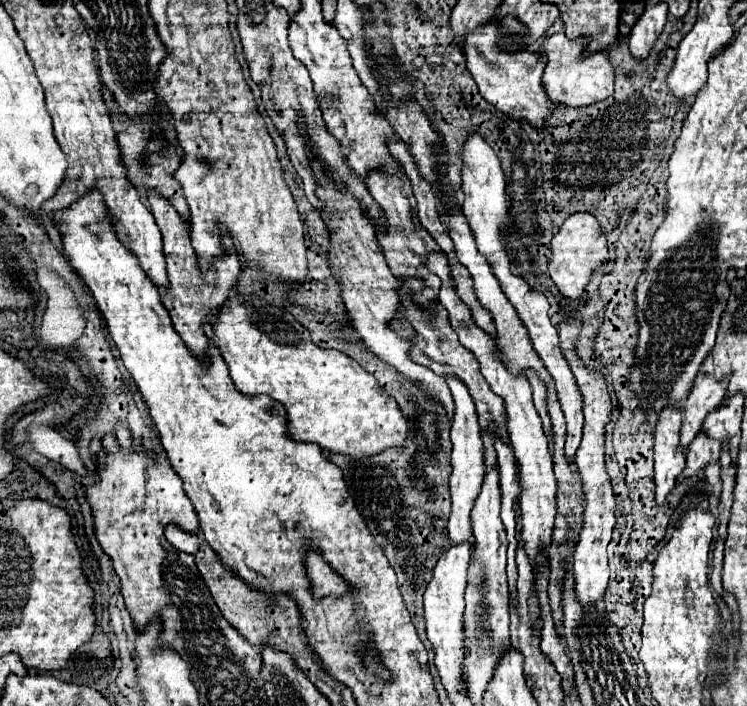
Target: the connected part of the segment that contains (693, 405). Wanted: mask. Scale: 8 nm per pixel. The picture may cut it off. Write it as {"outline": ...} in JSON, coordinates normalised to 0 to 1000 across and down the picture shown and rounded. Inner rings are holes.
{"outline":[[[954,510],[941,513],[925,558],[914,572],[914,603],[912,603],[912,635],[920,637],[930,615],[938,609],[941,595],[954,584],[971,564],[971,541],[960,541],[954,533]]]}

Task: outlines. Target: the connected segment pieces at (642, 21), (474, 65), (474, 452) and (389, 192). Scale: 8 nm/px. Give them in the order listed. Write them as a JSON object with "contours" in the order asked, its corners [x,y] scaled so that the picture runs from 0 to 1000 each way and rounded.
{"contours":[[[[890,3],[866,8],[858,25],[850,31],[845,48],[842,48],[842,68],[850,82],[866,82],[874,59],[885,48],[888,37],[893,31],[893,8]]],[[[687,23],[676,25],[673,31],[660,28],[655,34],[644,37],[641,42],[625,48],[622,62],[617,68],[625,82],[625,96],[633,108],[633,113],[639,116],[644,136],[652,144],[657,144],[665,156],[671,156],[676,164],[681,164],[687,170],[703,170],[714,181],[724,184],[732,178],[735,167],[743,161],[740,150],[746,150],[735,142],[735,136],[730,133],[730,122],[724,116],[732,85],[719,74],[708,74],[705,68],[692,71],[692,74],[676,74],[668,65],[671,48],[695,48],[695,45],[700,45],[700,37]]],[[[596,533],[596,541],[606,558],[609,567],[609,584],[606,584],[606,606],[604,606],[604,626],[606,626],[606,640],[604,640],[604,660],[606,660],[606,671],[604,671],[604,711],[606,711],[606,722],[601,731],[601,742],[598,742],[598,754],[601,762],[606,765],[606,771],[612,768],[631,768],[633,771],[633,754],[631,754],[631,739],[628,739],[628,725],[633,720],[633,711],[641,700],[644,683],[647,683],[647,671],[649,671],[649,657],[647,657],[647,623],[644,623],[644,603],[639,598],[639,584],[633,575],[633,564],[628,561],[625,547],[614,538],[604,533]]],[[[505,244],[505,249],[497,246],[491,258],[494,258],[491,261],[494,272],[499,275],[499,283],[510,292],[510,297],[518,306],[518,326],[505,329],[505,340],[510,346],[510,351],[513,351],[515,368],[518,368],[523,385],[529,388],[529,394],[542,397],[548,391],[556,391],[556,394],[564,394],[569,399],[566,414],[556,416],[553,425],[558,431],[564,431],[564,433],[574,433],[574,428],[585,425],[585,411],[588,411],[590,399],[588,399],[588,394],[582,388],[577,388],[569,380],[569,360],[572,360],[572,354],[574,357],[588,354],[588,348],[585,348],[585,343],[580,340],[577,331],[566,334],[566,331],[558,331],[558,326],[556,326],[556,317],[553,317],[553,309],[550,309],[550,283],[548,283],[548,272],[542,266],[545,252],[526,252],[526,249],[518,252],[518,249]]]]}

